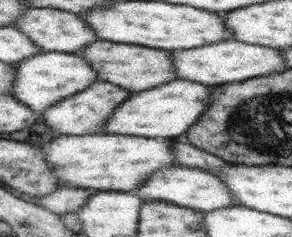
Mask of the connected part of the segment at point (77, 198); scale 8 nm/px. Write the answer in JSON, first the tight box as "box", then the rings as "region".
{"box":[35,186,92,215],"region":[[[68,186],[35,200],[42,208],[48,208],[48,210],[52,210],[56,214],[64,215],[77,213],[78,209],[88,201],[88,197],[92,193],[92,190]]]}

